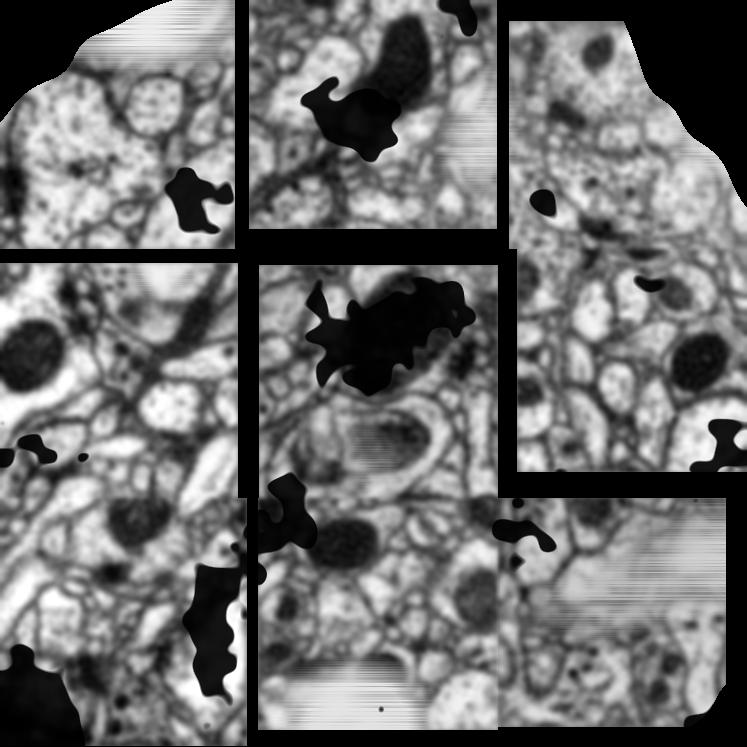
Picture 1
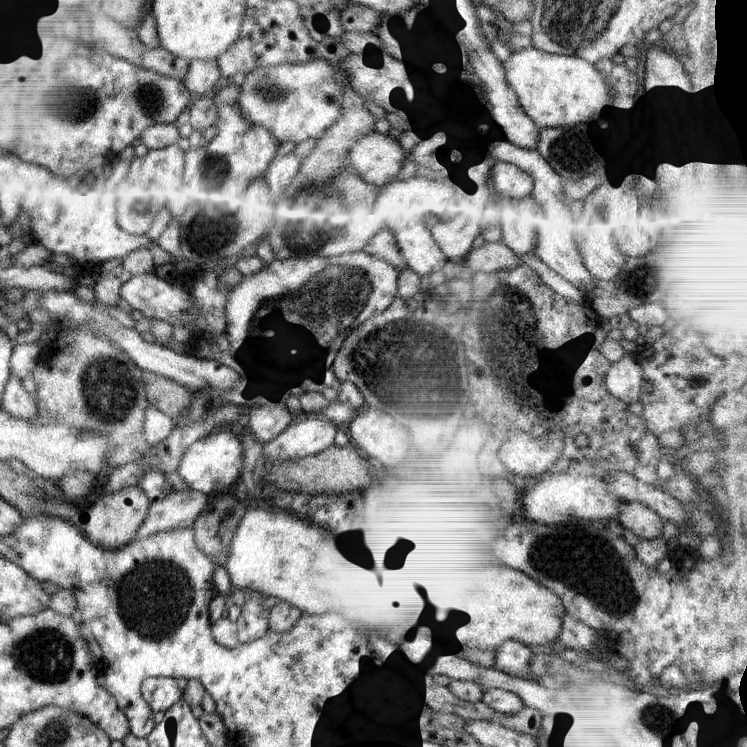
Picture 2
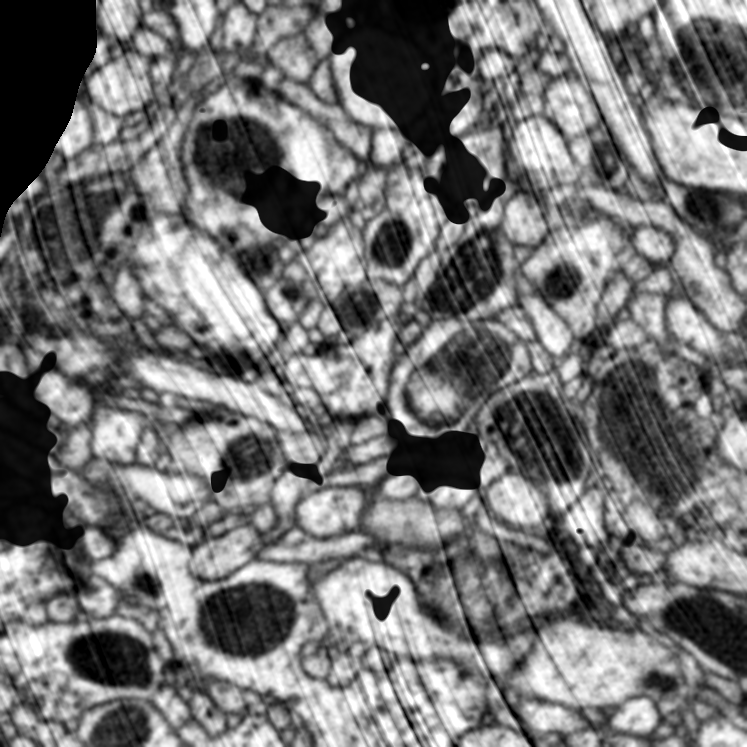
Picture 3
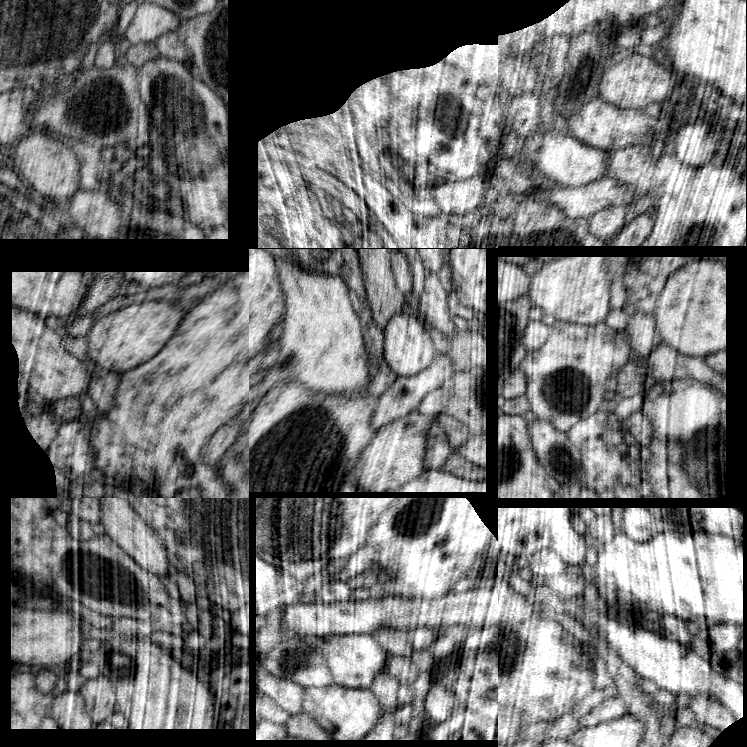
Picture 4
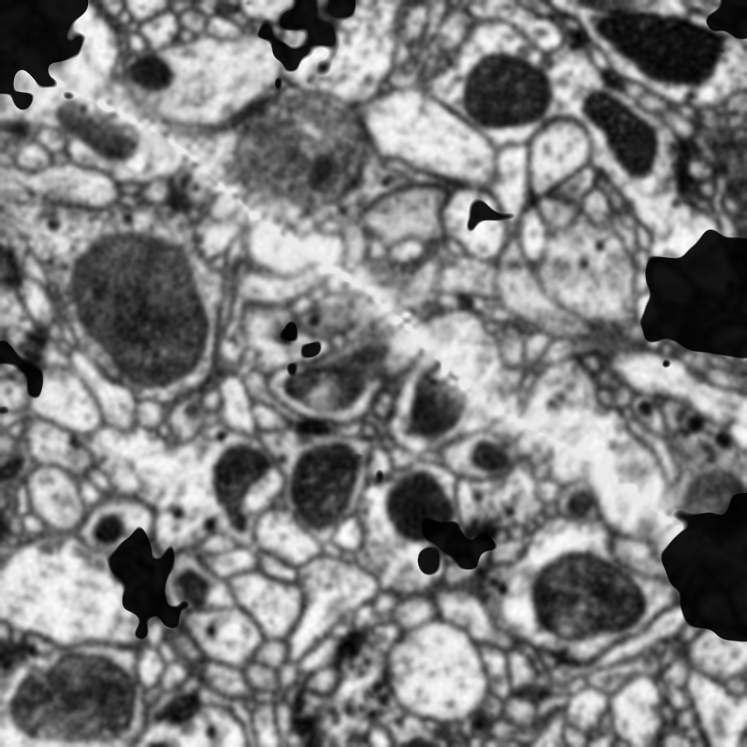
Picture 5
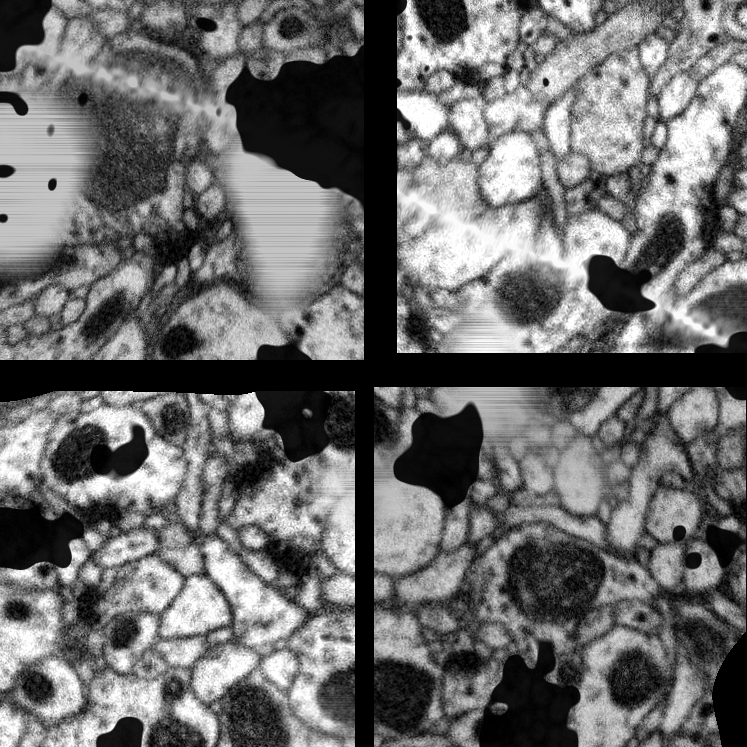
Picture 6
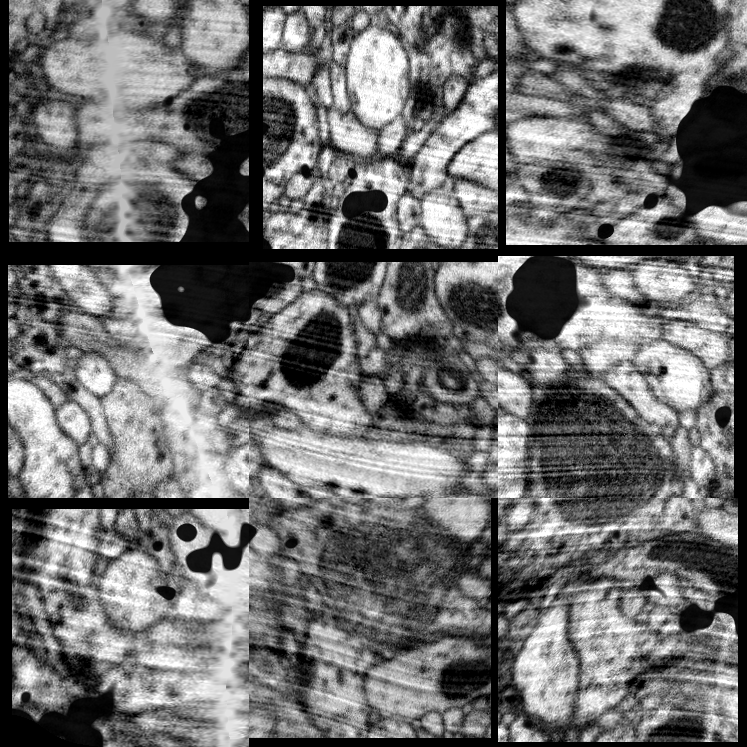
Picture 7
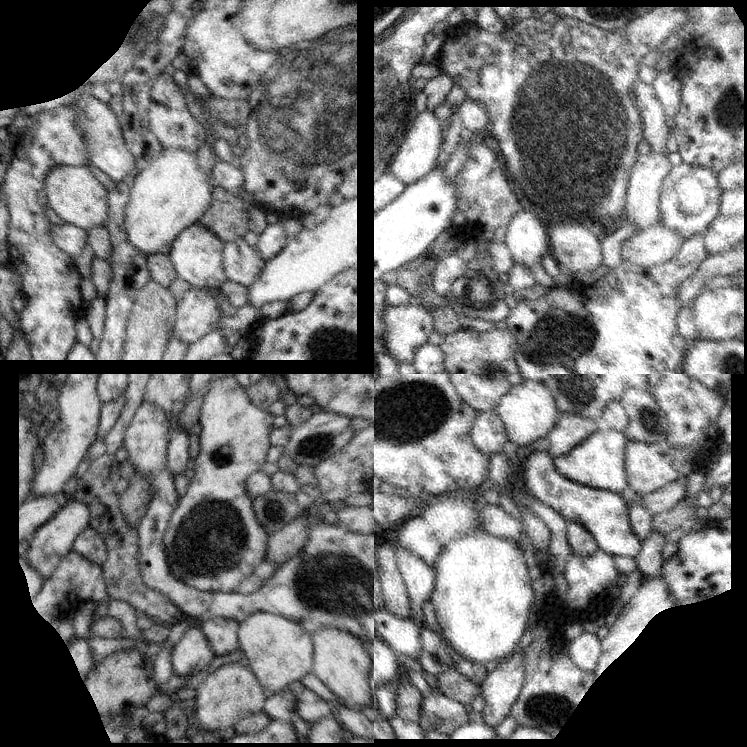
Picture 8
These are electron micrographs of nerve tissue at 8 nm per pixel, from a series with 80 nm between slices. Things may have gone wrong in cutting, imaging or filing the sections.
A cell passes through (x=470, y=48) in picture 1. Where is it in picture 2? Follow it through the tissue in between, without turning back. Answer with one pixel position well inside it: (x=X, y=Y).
(x=643, y=521)

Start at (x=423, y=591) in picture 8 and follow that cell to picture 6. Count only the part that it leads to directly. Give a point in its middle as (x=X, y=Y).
(x=456, y=531)

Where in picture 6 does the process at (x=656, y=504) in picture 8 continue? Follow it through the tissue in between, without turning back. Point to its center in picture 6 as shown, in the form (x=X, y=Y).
(x=188, y=562)

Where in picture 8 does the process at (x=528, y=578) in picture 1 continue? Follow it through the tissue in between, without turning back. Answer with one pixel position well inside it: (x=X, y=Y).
(x=599, y=463)

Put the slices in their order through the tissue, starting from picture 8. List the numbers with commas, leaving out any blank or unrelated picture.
8, 7, 6, 5, 4, 3, 2, 1

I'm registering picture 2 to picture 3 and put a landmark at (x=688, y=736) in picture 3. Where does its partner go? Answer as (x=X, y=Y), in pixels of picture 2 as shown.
(x=564, y=686)

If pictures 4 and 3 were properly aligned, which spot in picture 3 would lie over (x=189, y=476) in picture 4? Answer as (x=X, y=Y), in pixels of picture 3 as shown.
(x=324, y=716)

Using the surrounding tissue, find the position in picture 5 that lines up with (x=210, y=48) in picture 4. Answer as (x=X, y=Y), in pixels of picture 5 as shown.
(x=314, y=459)

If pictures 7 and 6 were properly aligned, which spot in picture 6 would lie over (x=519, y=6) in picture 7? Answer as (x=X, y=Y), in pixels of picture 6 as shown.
(x=190, y=459)

